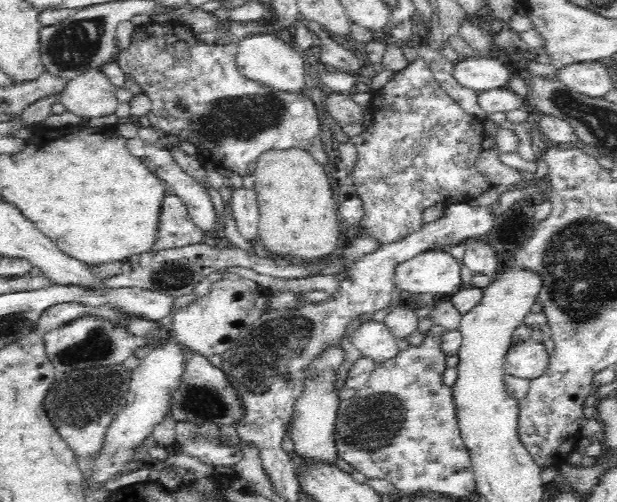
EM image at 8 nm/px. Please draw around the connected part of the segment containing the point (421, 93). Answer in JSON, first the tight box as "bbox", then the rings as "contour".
{"bbox":[349,56,492,245],"contour":[[[418,56],[405,70],[395,73],[381,90],[373,92],[369,106],[373,111],[373,126],[349,138],[356,153],[349,181],[360,196],[365,211],[358,236],[374,238],[380,245],[397,242],[425,224],[422,219],[424,208],[437,203],[468,203],[492,187],[475,168],[478,154],[483,151],[485,120],[467,115],[442,90],[422,57]]]}

